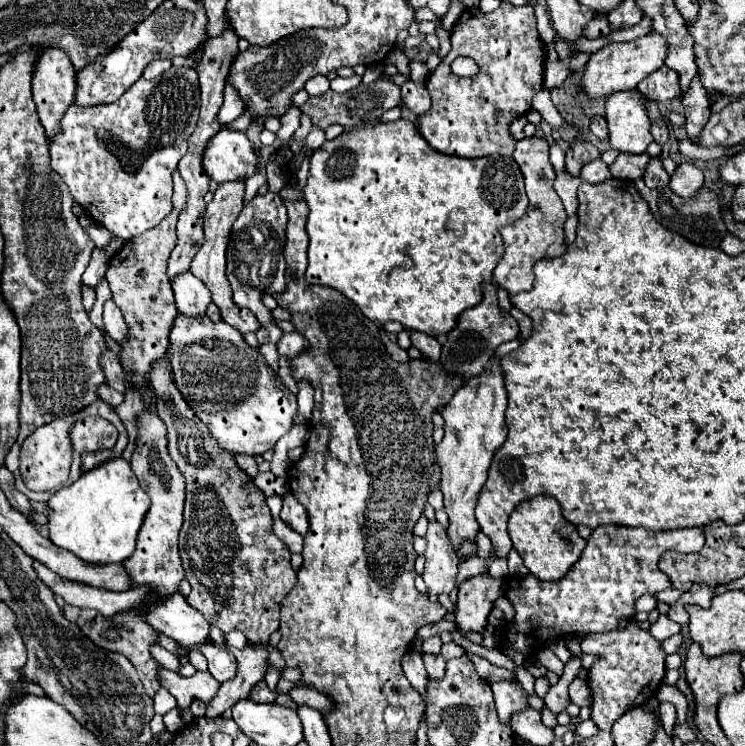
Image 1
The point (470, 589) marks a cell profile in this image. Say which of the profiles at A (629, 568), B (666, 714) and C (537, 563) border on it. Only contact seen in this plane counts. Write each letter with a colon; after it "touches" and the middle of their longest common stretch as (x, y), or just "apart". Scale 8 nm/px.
A: touches (505, 586)
B: apart
C: apart

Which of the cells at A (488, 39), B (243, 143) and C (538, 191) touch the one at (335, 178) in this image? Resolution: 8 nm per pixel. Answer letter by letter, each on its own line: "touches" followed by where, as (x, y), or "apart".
A: touches (455, 155)
B: apart
C: touches (516, 219)

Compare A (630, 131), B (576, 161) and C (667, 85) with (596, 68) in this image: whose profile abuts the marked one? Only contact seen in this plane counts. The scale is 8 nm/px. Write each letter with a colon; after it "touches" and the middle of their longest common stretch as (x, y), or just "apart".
A: touches (621, 90)
B: apart
C: touches (649, 75)

